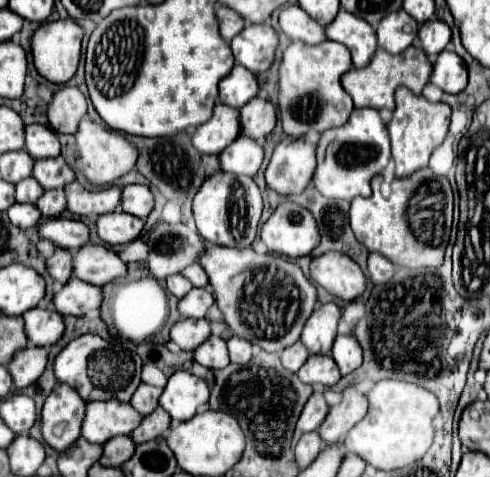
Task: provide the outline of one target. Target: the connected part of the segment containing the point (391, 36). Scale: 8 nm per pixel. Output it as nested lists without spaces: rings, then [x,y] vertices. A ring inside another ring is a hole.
[[[400,9],[398,13],[388,13],[378,25],[378,47],[388,53],[402,53],[412,45],[418,35],[418,23]]]

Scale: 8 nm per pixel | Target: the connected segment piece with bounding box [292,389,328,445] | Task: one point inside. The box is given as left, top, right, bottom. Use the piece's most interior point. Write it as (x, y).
(315, 410)

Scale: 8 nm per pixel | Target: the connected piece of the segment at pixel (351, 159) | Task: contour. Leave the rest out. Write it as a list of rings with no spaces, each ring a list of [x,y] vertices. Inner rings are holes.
[[[364,107],[354,109],[346,125],[328,129],[322,133],[318,143],[318,167],[314,173],[314,187],[330,199],[346,199],[354,197],[370,197],[370,179],[386,167],[390,161],[390,139],[388,129],[382,123],[378,111]]]

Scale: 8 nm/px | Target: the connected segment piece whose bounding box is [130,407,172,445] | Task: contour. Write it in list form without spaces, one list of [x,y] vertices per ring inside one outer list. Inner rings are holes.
[[[156,407],[148,417],[142,419],[142,423],[134,429],[134,433],[130,437],[134,439],[136,445],[146,443],[146,441],[150,441],[154,437],[164,435],[168,431],[168,427],[170,427],[170,421],[172,421],[170,415],[162,407]]]

